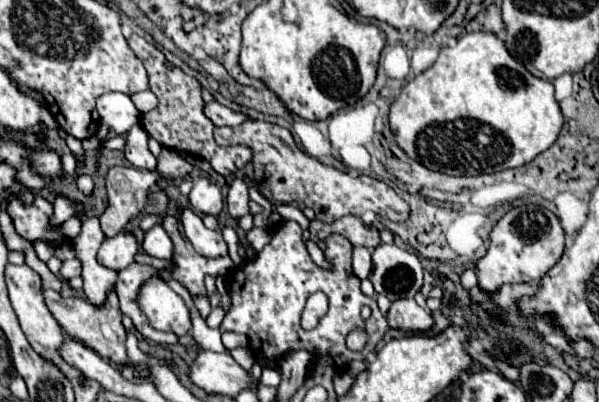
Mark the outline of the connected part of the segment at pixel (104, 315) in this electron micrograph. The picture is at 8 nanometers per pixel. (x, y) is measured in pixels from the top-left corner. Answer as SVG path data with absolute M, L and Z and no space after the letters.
M45 290L45 304L47 308L51 310L53 318L61 324L63 332L65 334L71 334L73 338L81 340L85 346L89 346L91 350L94 350L103 358L109 358L111 362L119 364L119 366L129 366L133 368L133 372L141 378L147 378L151 376L151 372L143 366L135 366L129 362L129 356L127 356L127 348L125 348L125 328L121 324L121 310L119 310L119 300L117 300L117 292L111 290L105 298L103 304L93 304L89 302L87 298L81 298L81 296L69 296L69 298L63 298L59 292L55 290Z

